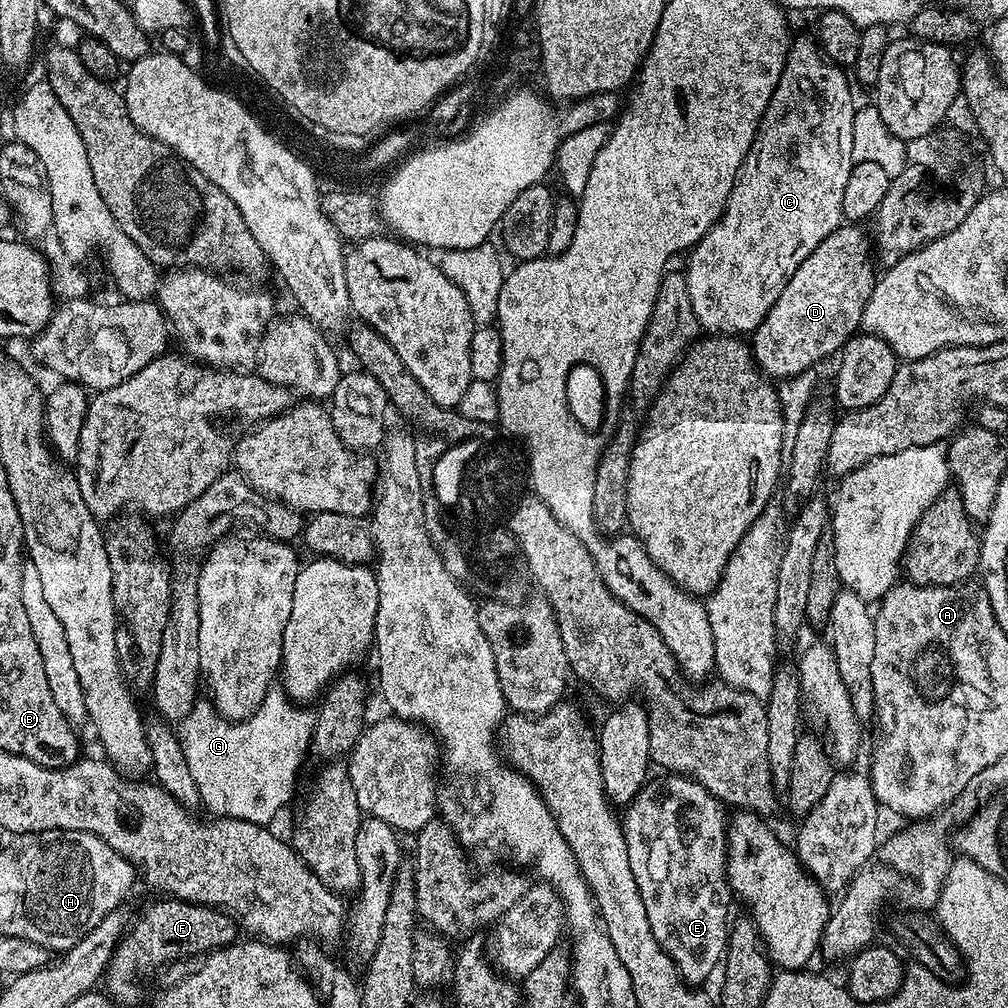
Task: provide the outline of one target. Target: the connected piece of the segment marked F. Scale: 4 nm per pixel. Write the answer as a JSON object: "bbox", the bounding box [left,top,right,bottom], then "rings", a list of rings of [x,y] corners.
{"bbox":[106,898,214,1006],"rings":[[[160,898],[157,904],[150,905],[141,916],[137,915],[133,919],[126,935],[114,950],[106,973],[107,995],[120,1006],[136,1004],[140,1000],[140,979],[147,972],[164,968],[174,963],[179,956],[199,957],[211,952],[214,947],[212,915],[212,908],[192,904],[189,900]]]}

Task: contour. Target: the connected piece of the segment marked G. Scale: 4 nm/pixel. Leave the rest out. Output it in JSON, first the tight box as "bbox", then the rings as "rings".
{"bbox":[178,686,316,826],"rings":[[[273,686],[264,695],[256,713],[245,720],[228,720],[217,712],[211,699],[200,698],[192,705],[192,711],[179,721],[178,735],[186,766],[190,766],[194,786],[198,786],[201,805],[205,809],[208,807],[213,817],[245,820],[265,826],[273,823],[271,820],[283,810],[284,803],[296,788],[296,774],[304,754],[309,753],[312,730],[316,727],[316,712],[303,712],[300,708],[303,707],[289,700],[283,687]]]}

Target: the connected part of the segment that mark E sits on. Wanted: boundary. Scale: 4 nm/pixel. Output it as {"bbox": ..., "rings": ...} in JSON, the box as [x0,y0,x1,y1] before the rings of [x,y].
{"bbox":[622,774,734,986],"rings":[[[660,774],[660,776],[655,780],[655,778],[649,779],[645,783],[644,787],[641,788],[640,792],[632,799],[632,803],[627,805],[626,811],[628,813],[623,813],[622,823],[624,825],[624,837],[626,838],[626,850],[630,854],[630,870],[634,870],[634,882],[638,882],[638,894],[642,894],[642,903],[646,906],[646,918],[650,918],[650,930],[654,930],[654,938],[658,938],[658,946],[662,946],[662,950],[666,950],[666,954],[670,954],[670,958],[678,966],[680,975],[688,981],[689,984],[696,986],[699,985],[699,980],[704,980],[712,971],[719,969],[721,967],[722,961],[724,959],[725,951],[728,947],[728,930],[730,927],[730,915],[728,916],[728,907],[731,906],[732,900],[734,901],[734,893],[732,887],[728,884],[728,821],[729,817],[724,816],[724,811],[726,811],[725,805],[721,801],[717,800],[715,796],[711,796],[710,793],[706,791],[696,780],[689,777],[682,776],[679,774]]]}

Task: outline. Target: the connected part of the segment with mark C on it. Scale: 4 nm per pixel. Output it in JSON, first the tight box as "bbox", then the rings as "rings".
{"bbox":[684,35,857,334],"rings":[[[811,35],[800,36],[791,41],[786,66],[780,75],[778,86],[766,106],[766,114],[760,119],[760,125],[756,131],[754,142],[746,154],[746,158],[740,167],[740,174],[734,182],[734,190],[728,199],[726,210],[720,216],[720,221],[708,231],[695,248],[687,253],[688,268],[684,272],[686,286],[690,290],[690,306],[694,306],[697,325],[708,334],[751,334],[756,331],[756,327],[766,318],[770,306],[778,302],[778,294],[782,294],[782,286],[790,282],[790,276],[810,254],[814,254],[814,246],[822,242],[835,228],[841,227],[844,215],[842,214],[842,190],[846,190],[846,181],[850,178],[850,170],[854,163],[852,159],[852,147],[854,146],[854,118],[856,117],[857,105],[852,104],[852,88],[848,85],[850,76],[839,64],[833,64],[824,55],[819,43]]]}

